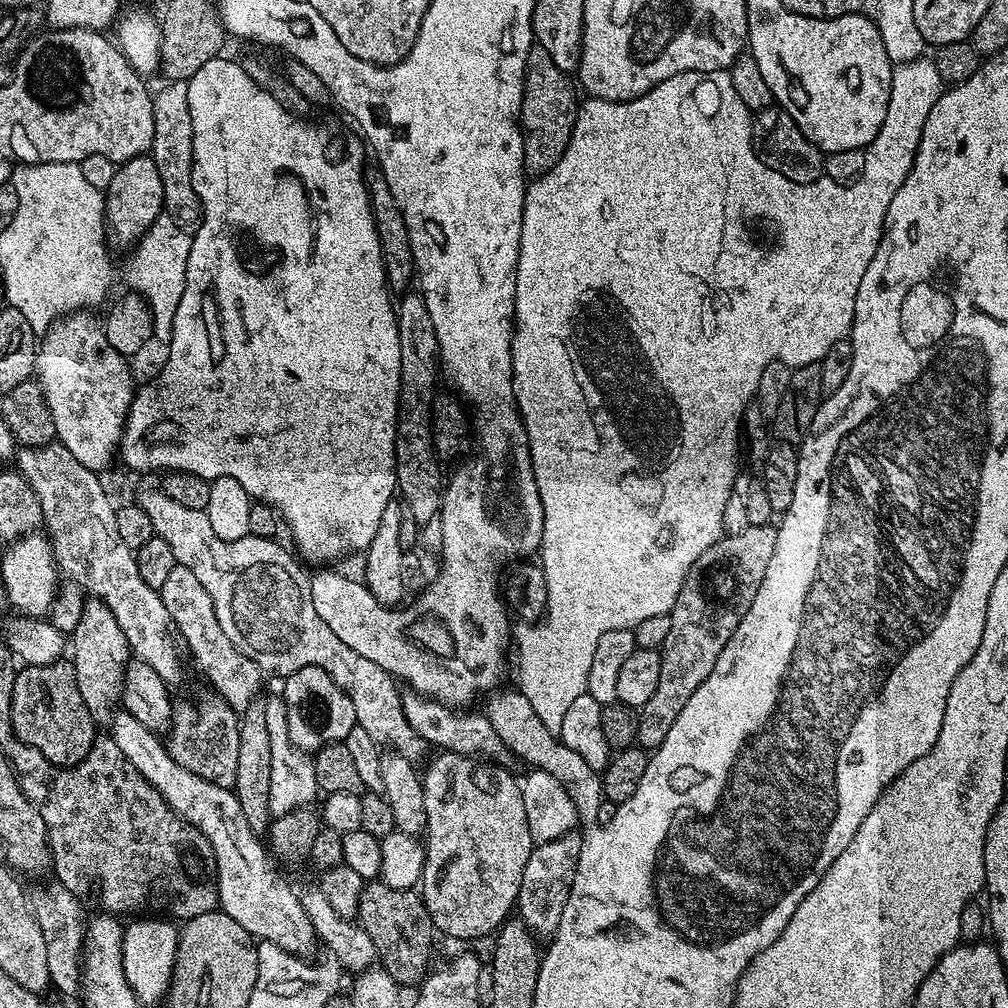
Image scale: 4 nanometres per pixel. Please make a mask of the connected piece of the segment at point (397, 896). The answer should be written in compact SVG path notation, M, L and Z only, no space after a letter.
M383 882L365 883L362 898L360 899L358 923L360 927L366 930L366 934L370 934L370 942L374 942L374 950L379 963L396 979L397 984L407 986L407 984L414 983L413 985L415 985L417 982L423 981L430 968L428 955L432 952L434 929L428 907L425 906L424 897L419 891L411 888L386 886Z

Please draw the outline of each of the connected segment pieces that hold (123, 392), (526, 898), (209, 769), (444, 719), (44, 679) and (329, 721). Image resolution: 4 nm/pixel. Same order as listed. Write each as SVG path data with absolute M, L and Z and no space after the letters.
M73 314L56 321L43 333L36 354L35 379L44 392L46 406L53 415L56 440L82 462L91 472L103 473L103 468L117 455L120 436L124 433L124 420L132 405L134 383L129 361L107 341L103 323L92 314Z
M573 830L557 840L536 844L530 862L526 862L526 870L522 870L522 886L518 890L515 911L537 938L550 938L558 930L558 922L562 922L562 909L566 906L578 866L581 839L581 833Z
M211 690L205 692L205 696L197 698L193 712L175 713L172 727L166 733L166 747L178 766L186 766L186 770L218 786L232 788L238 774L240 716L221 696Z
M411 690L403 693L402 703L406 722L422 737L425 745L437 744L437 749L457 752L463 756L487 758L501 766L509 763L507 761L510 760L508 747L504 745L502 738L498 738L494 726L490 726L488 719L479 711L453 710L449 705L439 704L437 700L421 696L419 692Z
M61 658L50 665L29 667L28 677L21 679L12 690L12 729L22 742L34 746L59 768L73 768L90 754L98 739L98 725L82 702L76 672L67 659Z
M306 666L283 681L282 699L286 706L286 726L290 742L307 754L315 754L328 744L338 744L348 737L350 730L357 727L354 702L318 666Z

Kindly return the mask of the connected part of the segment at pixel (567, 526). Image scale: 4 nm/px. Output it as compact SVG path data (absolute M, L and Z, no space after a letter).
M921 58L919 60L911 60L905 64L895 65L892 70L892 93L890 94L890 102L886 110L884 125L880 127L878 134L872 139L872 143L866 149L868 170L864 173L864 177L856 184L839 184L827 178L821 178L809 184L799 184L782 174L778 174L778 170L766 166L766 162L762 162L762 158L758 158L758 154L752 145L754 116L746 106L746 102L742 102L742 98L738 98L738 90L734 90L731 71L683 72L674 78L666 78L666 82L654 86L646 94L642 94L633 100L610 102L609 100L597 100L595 98L585 99L585 104L583 101L576 109L574 130L572 131L570 142L562 154L562 158L558 158L558 162L551 170L537 175L533 179L536 181L533 184L531 181L525 187L524 209L522 210L522 234L520 235L520 257L516 263L516 318L512 334L512 385L516 391L516 405L526 426L526 438L530 446L534 482L538 486L538 494L542 498L544 525L542 526L542 542L540 543L540 551L538 553L538 564L544 569L546 602L544 614L537 622L520 622L516 624L518 625L517 628L515 625L514 652L516 648L516 680L521 684L517 685L522 689L524 697L530 702L530 706L534 706L534 714L538 714L538 718L542 718L542 723L546 725L546 730L559 733L562 726L562 717L566 715L567 708L574 703L574 698L587 693L590 662L594 658L596 640L602 638L602 634L606 634L606 630L622 630L623 628L634 630L639 624L646 622L646 618L669 615L674 602L678 598L678 594L682 590L682 582L686 578L692 563L711 544L716 543L721 536L725 535L724 511L728 508L728 499L731 498L732 490L734 490L734 485L736 484L730 477L730 462L733 458L730 458L730 454L728 454L728 436L734 436L734 432L736 432L736 396L744 396L744 388L748 388L748 384L750 384L750 382L744 382L744 372L740 368L732 366L732 364L736 364L736 310L742 310L742 298L748 296L748 304L756 304L756 302L762 302L762 300L778 300L778 304L782 304L786 308L784 312L788 312L786 316L790 316L790 312L796 310L796 334L794 334L794 328L782 324L780 318L778 318L778 324L776 324L778 330L782 328L782 332L788 332L788 336L792 336L792 338L788 338L790 350L784 352L782 356L789 363L793 363L796 370L803 370L807 364L812 364L812 366L819 365L820 361L824 359L824 355L830 350L830 346L834 346L851 333L852 319L854 318L854 302L858 298L858 282L862 282L862 274L866 274L866 266L870 266L870 262L878 250L880 239L884 233L886 210L890 210L890 202L894 199L894 194L898 194L898 186L902 186L902 182L906 182L906 178L910 174L912 163L918 150L918 142L922 138L922 130L926 126L926 118L930 118L930 110L934 110L934 102L938 102L940 93L945 91L945 88L944 80L938 74L938 66L935 59Z

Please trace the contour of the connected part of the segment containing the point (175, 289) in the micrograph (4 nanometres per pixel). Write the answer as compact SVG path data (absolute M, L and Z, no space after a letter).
M161 214L150 230L135 245L128 260L128 288L143 297L152 313L152 330L155 339L167 342L172 338L174 314L178 314L178 302L182 302L182 290L186 282L186 258L190 258L191 235Z

